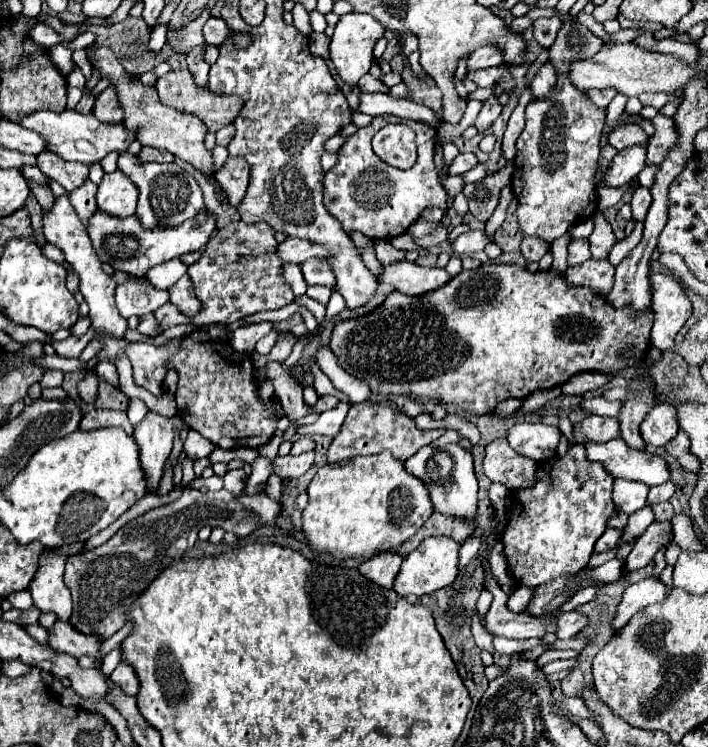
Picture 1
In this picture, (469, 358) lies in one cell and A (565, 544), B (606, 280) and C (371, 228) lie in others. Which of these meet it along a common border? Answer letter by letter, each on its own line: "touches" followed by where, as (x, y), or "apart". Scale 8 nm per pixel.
A: apart
B: touches (583, 286)
C: apart

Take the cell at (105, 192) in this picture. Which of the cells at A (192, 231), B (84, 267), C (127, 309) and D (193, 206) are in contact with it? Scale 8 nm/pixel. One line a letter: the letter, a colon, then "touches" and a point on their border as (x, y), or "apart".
A: touches (113, 215)
B: apart
C: apart
D: touches (133, 184)

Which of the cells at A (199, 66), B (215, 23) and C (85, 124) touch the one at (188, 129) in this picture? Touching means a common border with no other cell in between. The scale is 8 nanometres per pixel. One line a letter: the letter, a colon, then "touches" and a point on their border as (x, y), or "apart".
A: apart
B: apart
C: touches (130, 129)

